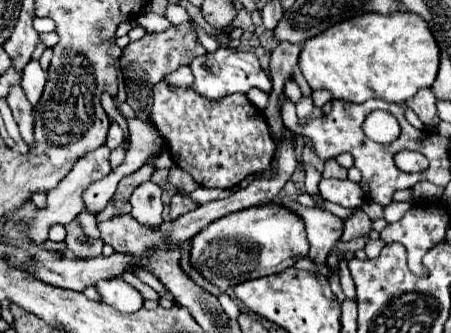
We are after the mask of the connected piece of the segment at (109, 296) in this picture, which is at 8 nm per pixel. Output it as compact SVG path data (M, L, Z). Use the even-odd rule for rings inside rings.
M116 277L116 281L102 281L96 285L96 289L100 291L102 301L120 313L136 313L144 305L144 297L122 281L122 277Z

